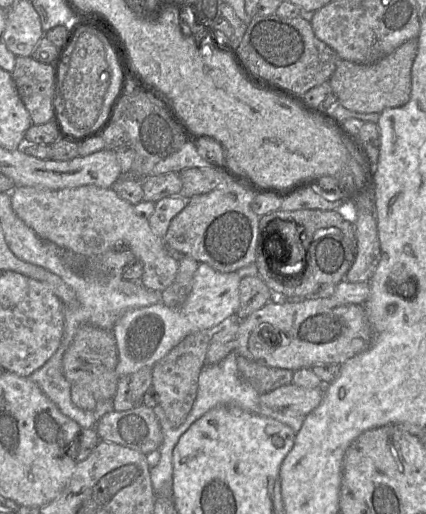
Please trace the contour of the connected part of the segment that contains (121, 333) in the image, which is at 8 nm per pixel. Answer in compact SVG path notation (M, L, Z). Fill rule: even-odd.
M199 263L192 289L181 305L168 307L159 302L125 312L112 329L118 350L115 369L118 376L130 376L142 368L153 367L187 335L202 330L214 333L230 319L236 319L240 281L237 272L222 273L206 263Z

